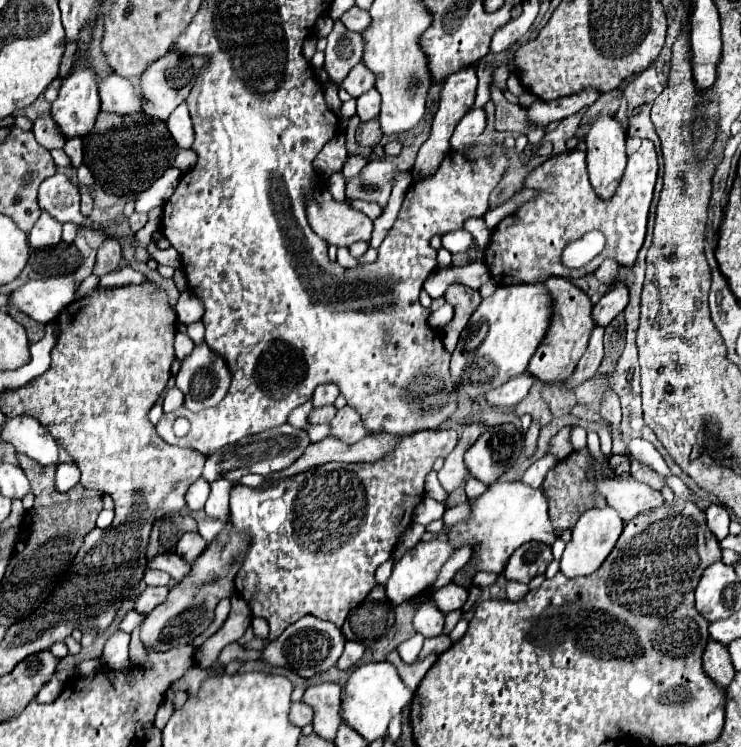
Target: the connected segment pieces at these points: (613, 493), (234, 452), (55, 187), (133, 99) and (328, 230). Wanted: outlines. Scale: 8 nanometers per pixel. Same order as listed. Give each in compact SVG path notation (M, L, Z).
M634 477L626 481L602 481L598 489L606 497L608 505L618 511L624 523L634 519L640 511L658 509L664 505L662 491L656 491L650 485L636 481Z
M284 423L282 427L274 427L270 431L264 431L262 435L250 435L246 439L240 439L236 445L222 447L222 453L220 451L214 453L214 461L212 459L206 461L204 479L208 483L212 483L214 479L218 479L222 475L228 481L236 483L246 473L256 473L256 475L268 477L268 475L292 465L304 453L304 449L308 445L310 445L310 441L308 441L308 435L304 429L296 429L288 423Z
M56 173L42 181L38 189L38 205L60 223L76 223L95 230L106 230L105 226L80 213L80 191L64 173Z
M106 75L98 79L98 93L100 93L100 109L128 115L142 111L142 99L138 97L132 83L118 75Z
M326 185L316 187L316 191L310 191L310 197L306 197L306 217L314 233L336 247L370 241L372 235L372 221L364 213L354 211L348 201L336 201Z

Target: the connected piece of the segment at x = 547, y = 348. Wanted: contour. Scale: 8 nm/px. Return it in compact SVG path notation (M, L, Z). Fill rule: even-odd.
M550 277L548 281L544 281L544 285L550 289L554 299L554 317L550 323L550 331L546 333L542 345L538 347L536 355L528 365L528 371L544 383L562 383L574 373L580 357L588 347L588 339L596 323L592 319L592 303L582 289L560 277Z

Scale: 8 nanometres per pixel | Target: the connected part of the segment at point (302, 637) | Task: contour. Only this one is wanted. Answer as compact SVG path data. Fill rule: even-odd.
M312 615L302 617L300 621L292 623L276 641L270 641L264 651L262 651L262 661L270 663L270 665L278 665L278 667L286 667L296 671L300 677L310 679L330 667L336 665L338 657L344 651L344 643L346 639L342 637L342 631L328 621L316 619Z

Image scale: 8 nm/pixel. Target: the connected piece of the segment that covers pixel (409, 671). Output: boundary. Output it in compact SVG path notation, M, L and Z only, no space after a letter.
M394 650L388 654L386 661L390 662L394 667L396 667L396 671L398 671L398 675L402 677L402 681L414 691L416 687L418 687L418 683L422 681L422 677L426 675L426 671L428 671L428 667L436 661L436 653L430 653L424 661L420 661L420 663L412 663L412 665L406 665L399 655L397 651Z

